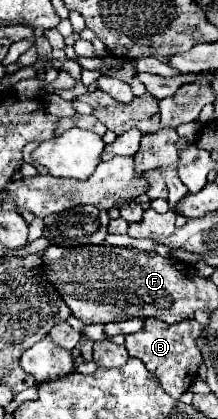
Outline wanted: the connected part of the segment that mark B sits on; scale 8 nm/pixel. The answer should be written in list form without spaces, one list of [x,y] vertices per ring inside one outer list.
[[[150,317],[148,321],[144,321],[144,327],[138,333],[126,335],[126,349],[130,357],[138,357],[146,365],[146,369],[150,369],[150,373],[158,377],[158,381],[170,397],[178,399],[198,377],[202,353],[196,345],[196,339],[200,337],[200,333],[202,325],[194,319],[184,319],[176,325],[168,325],[160,319]]]

